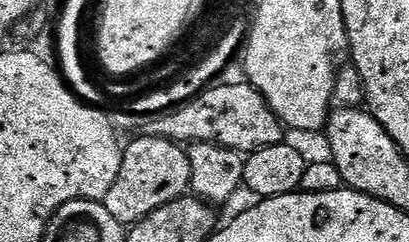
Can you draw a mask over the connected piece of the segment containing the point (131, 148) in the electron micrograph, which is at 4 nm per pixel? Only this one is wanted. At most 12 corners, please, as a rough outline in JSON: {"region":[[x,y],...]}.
{"region":[[142,133],[104,200],[123,225],[190,191],[188,157]]}

